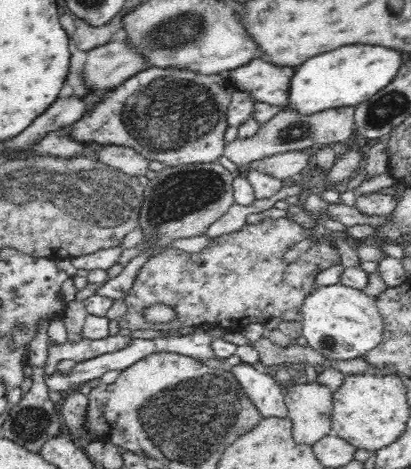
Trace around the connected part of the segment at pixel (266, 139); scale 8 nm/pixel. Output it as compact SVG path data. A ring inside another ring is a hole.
M355 107L327 109L305 116L291 109L282 108L269 122L259 127L259 130L248 139L235 139L224 147L224 156L239 165L242 170L257 160L269 158L274 154L289 151L310 151L315 146L327 146L335 142L343 142L354 133Z

